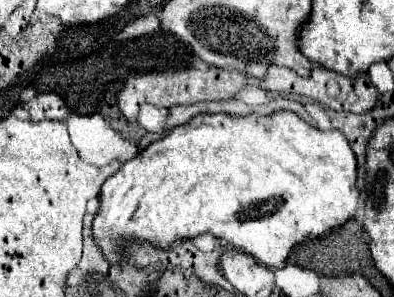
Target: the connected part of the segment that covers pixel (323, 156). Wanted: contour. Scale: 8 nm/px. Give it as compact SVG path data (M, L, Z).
M277 110L269 116L259 116L259 114L247 114L247 116L199 114L193 120L189 120L187 124L173 128L165 138L149 144L143 152L139 152L135 158L127 160L111 178L105 180L105 184L101 186L101 196L99 196L99 212L93 220L93 240L109 264L123 264L129 260L129 254L125 248L131 242L147 242L147 244L157 246L157 248L169 248L169 246L173 246L175 240L191 240L191 238L197 238L205 232L211 232L215 238L225 240L227 244L235 246L239 252L245 252L245 254L257 258L263 266L277 270L277 268L285 266L287 256L293 250L293 246L297 246L299 242L303 242L307 238L323 236L325 232L341 226L343 222L347 222L349 218L355 216L355 210L359 204L359 190L355 186L355 178L357 178L357 160L355 160L355 154L349 148L345 136L339 130L323 132L323 130L307 124L305 120L301 120L297 114L293 114L289 110Z

